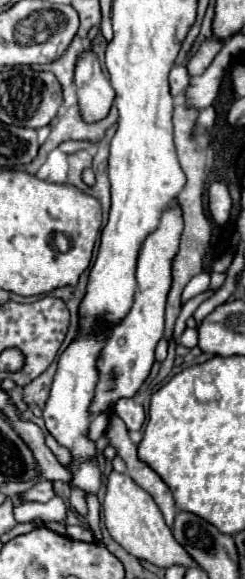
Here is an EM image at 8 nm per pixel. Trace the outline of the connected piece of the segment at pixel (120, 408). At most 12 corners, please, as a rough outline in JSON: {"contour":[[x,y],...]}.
{"contour":[[118,399],[114,413],[138,431],[146,419],[142,405]]}

